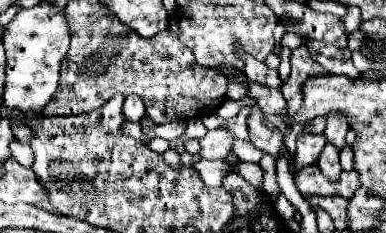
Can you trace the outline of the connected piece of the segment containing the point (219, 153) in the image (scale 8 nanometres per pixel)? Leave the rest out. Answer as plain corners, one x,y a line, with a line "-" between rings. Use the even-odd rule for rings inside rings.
215,130
215,132
207,132
205,138
199,140
201,150
199,156
205,160
223,160
233,152
233,134
229,134
227,130

